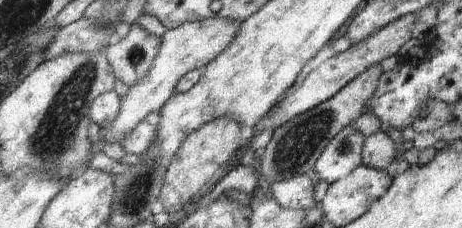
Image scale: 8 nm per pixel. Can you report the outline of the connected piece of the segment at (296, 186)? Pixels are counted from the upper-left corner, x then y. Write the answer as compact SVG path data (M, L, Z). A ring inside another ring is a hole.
M294 175L284 181L269 185L276 203L284 209L310 209L316 207L314 202L313 185L306 175Z

